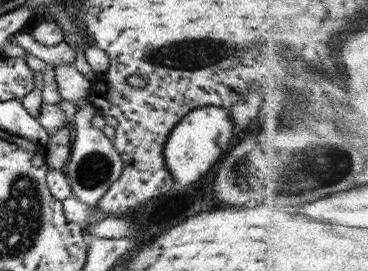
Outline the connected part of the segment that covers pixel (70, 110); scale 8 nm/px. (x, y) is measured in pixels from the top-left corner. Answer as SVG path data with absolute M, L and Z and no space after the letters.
M74 61L57 65L54 68L54 79L60 96L55 105L65 114L65 123L61 128L69 129L73 125L73 115L76 112L74 104L88 96L91 82L77 70Z

